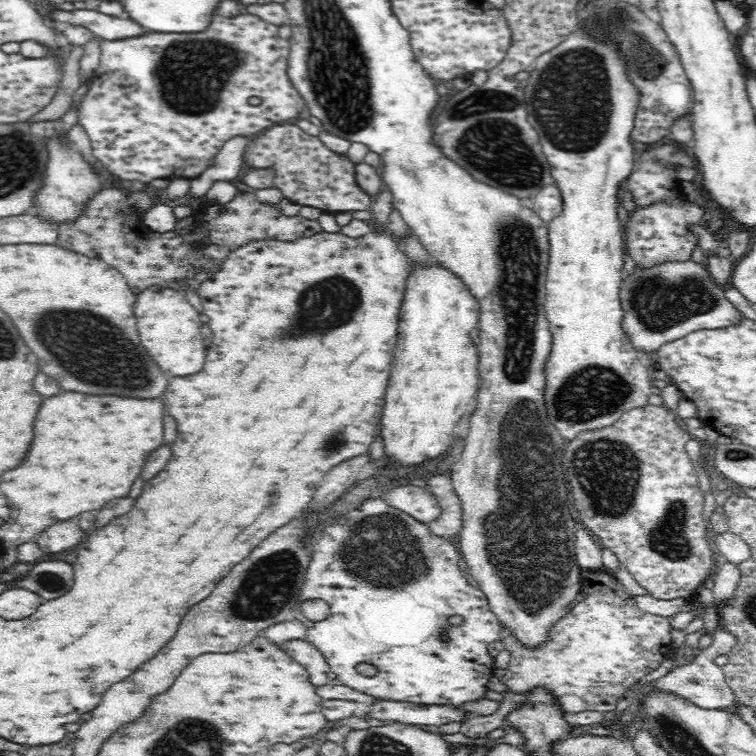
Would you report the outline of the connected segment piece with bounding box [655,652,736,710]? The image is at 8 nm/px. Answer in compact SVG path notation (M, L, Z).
M701 652L696 656L694 662L680 666L680 668L674 668L666 676L658 678L655 681L655 688L670 690L670 693L678 694L699 708L732 710L736 704L735 695L727 686L721 668L722 666L716 665L712 658L706 656L706 653Z

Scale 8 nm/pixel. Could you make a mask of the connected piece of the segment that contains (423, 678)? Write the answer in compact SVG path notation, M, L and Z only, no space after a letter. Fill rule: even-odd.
M366 498L366 500L362 500L362 504L358 504L358 508L352 508L348 512L339 513L338 516L335 516L331 522L328 522L328 524L319 530L318 538L310 546L310 562L308 562L306 568L306 578L304 578L302 590L298 593L298 600L300 602L318 598L318 600L324 600L324 602L330 604L330 616L326 620L314 622L303 616L299 617L306 625L306 641L318 649L319 654L326 660L326 665L330 673L335 676L336 680L340 680L343 686L358 692L360 695L372 696L375 700L456 707L466 702L486 699L486 692L488 692L486 684L493 677L493 671L496 669L494 658L488 653L488 645L491 642L501 640L501 631L503 628L499 626L498 619L494 618L494 614L491 614L490 610L487 610L486 598L483 598L482 591L478 590L476 586L472 586L468 582L468 579L464 577L464 573L458 565L461 559L458 550L453 545L450 546L447 559L442 560L434 552L434 546L436 546L436 540L434 538L436 538L436 535L428 530L428 526L422 521L416 520L413 516L390 506L384 499ZM456 615L464 618L464 622L460 626L454 626L454 624L448 622L450 616ZM363 662L376 666L378 676L362 676L362 674L358 674L356 666Z

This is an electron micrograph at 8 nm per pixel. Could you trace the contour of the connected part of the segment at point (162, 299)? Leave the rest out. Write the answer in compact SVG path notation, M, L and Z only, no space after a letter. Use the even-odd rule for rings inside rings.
M152 285L137 295L135 300L134 314L138 320L142 346L160 366L160 370L172 376L190 376L194 372L200 372L206 358L204 337L200 333L203 322L200 313L190 304L185 293Z

